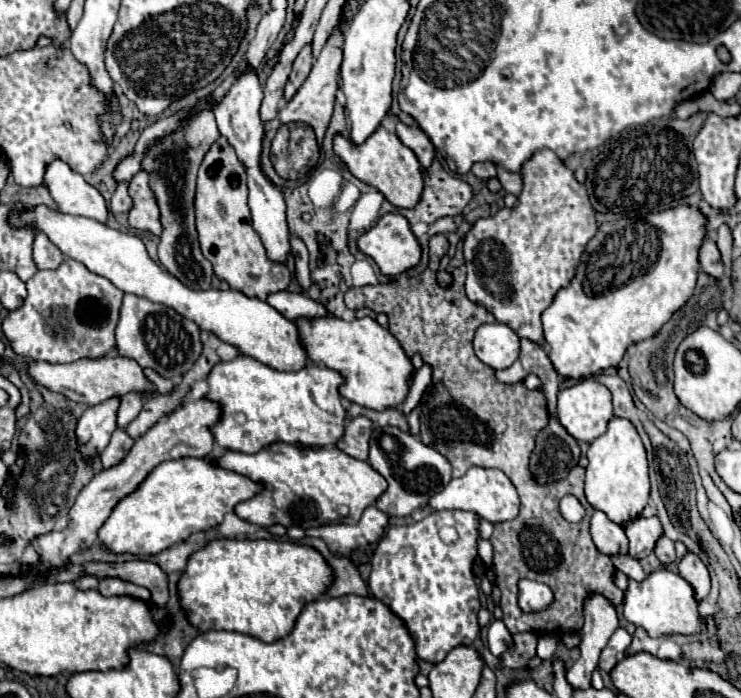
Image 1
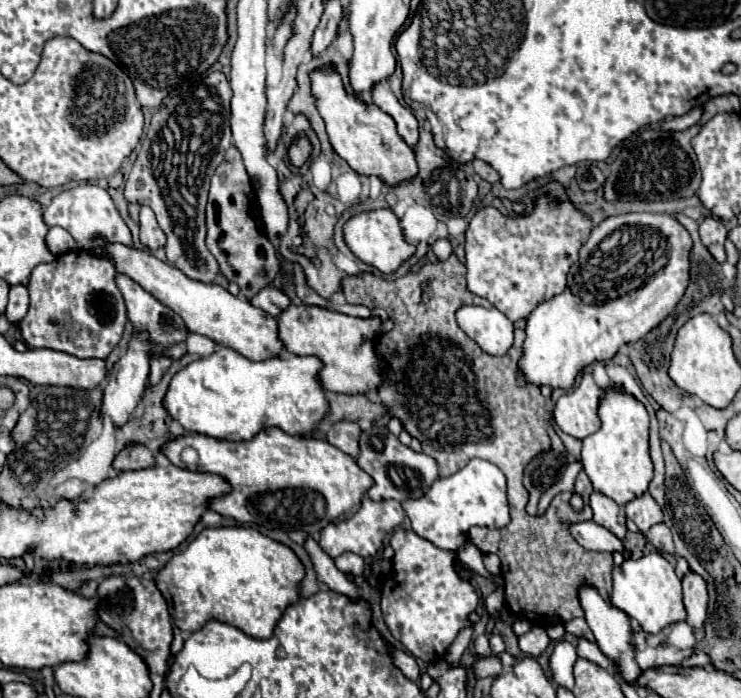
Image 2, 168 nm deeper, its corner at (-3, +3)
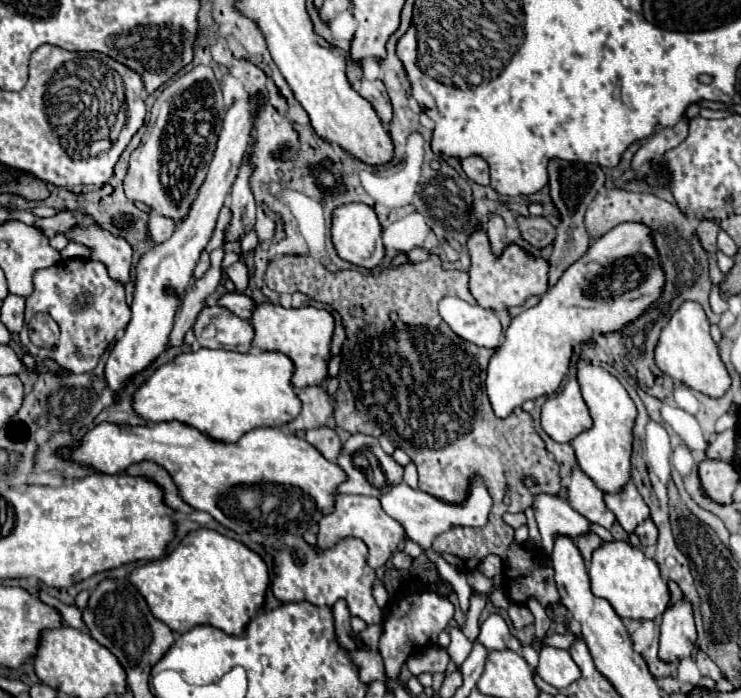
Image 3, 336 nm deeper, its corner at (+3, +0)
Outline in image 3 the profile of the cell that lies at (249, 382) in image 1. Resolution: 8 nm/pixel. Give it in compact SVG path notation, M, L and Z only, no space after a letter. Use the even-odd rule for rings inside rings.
M201 348L199 352L181 354L173 362L157 368L137 390L133 408L141 418L151 422L177 420L213 440L237 442L253 428L281 428L301 414L301 400L291 384L293 374L293 360L281 352L251 350L239 354Z

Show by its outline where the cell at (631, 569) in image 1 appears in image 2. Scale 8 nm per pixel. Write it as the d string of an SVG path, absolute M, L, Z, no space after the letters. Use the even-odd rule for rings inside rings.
M581 521L581 523L573 523L569 525L571 535L577 539L579 545L583 545L585 549L593 549L593 551L619 551L627 557L623 543L609 533L605 527L597 525L595 521Z

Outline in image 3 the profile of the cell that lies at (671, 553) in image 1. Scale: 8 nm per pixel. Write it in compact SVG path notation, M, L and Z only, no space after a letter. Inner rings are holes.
M645 520L643 524L639 524L639 526L635 528L635 534L639 536L641 546L653 546L653 544L657 544L659 530L655 528L655 524L653 524L651 520Z

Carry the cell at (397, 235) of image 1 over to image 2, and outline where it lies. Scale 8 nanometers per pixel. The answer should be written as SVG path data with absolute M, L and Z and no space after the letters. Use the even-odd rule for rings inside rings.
M373 209L351 217L343 225L343 239L357 259L379 269L381 273L393 273L405 259L415 253L415 247L405 241L399 227L399 219L391 209Z

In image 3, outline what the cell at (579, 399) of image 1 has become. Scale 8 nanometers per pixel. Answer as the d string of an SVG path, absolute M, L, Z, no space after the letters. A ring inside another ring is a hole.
M571 378L565 388L547 398L541 410L541 426L555 442L571 442L591 428L589 408L581 396L577 378Z

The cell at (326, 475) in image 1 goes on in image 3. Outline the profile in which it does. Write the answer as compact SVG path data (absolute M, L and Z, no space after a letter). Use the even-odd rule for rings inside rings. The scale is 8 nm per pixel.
M103 422L95 426L83 438L83 444L73 452L63 450L63 456L71 456L73 460L103 470L105 474L119 474L123 468L135 462L151 460L163 466L179 488L179 496L195 510L209 512L219 524L225 528L243 534L243 532L259 532L265 536L271 534L295 534L295 532L311 532L319 524L323 516L335 510L335 494L337 486L347 480L347 474L335 464L329 462L313 444L297 436L285 436L279 428L255 428L239 442L227 444L211 440L199 430L185 426L181 422L161 422L147 426L117 426Z

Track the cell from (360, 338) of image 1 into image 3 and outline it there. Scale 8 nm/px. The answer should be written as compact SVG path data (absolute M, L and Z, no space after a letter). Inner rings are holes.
M273 302L259 304L255 308L255 316L251 318L255 328L253 346L261 350L273 350L287 354L295 364L295 376L291 384L295 388L321 386L329 380L329 360L331 360L331 340L335 330L333 314L317 308L283 308Z

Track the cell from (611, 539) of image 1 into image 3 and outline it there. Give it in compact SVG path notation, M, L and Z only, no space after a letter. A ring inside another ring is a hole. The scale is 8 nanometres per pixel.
M579 468L573 470L567 490L571 508L583 514L589 522L611 530L611 526L615 524L615 514L605 506L603 492Z

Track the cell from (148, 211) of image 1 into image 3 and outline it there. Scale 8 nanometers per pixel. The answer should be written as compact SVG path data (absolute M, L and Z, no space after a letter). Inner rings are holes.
M151 212L149 214L149 222L147 222L147 226L149 226L149 240L153 240L155 244L165 242L172 236L175 225L173 220Z

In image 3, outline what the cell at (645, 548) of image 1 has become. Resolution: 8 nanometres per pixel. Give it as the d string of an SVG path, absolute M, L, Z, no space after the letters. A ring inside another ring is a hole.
M631 482L623 488L621 494L605 494L605 504L627 532L633 532L641 522L651 516L649 506Z

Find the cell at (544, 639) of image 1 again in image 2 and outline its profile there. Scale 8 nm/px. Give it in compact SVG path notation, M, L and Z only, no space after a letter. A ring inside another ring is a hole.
M531 627L529 633L521 635L519 637L519 649L525 653L525 655L531 655L531 657L539 657L541 653L545 653L547 645L549 645L549 637L545 633L543 627Z

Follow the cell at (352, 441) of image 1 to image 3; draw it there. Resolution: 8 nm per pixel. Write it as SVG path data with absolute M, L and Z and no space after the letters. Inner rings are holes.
M323 426L323 428L315 428L315 430L307 430L307 442L311 442L327 460L335 462L341 454L341 438L335 430Z

